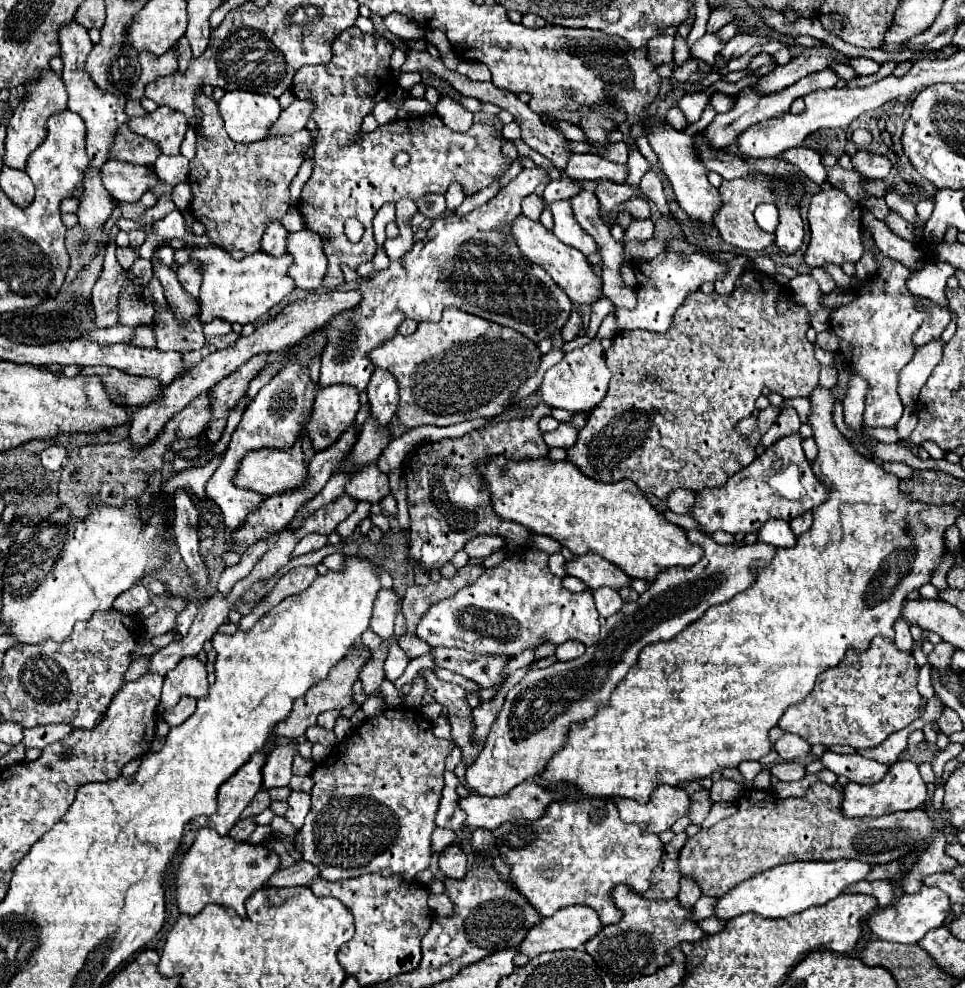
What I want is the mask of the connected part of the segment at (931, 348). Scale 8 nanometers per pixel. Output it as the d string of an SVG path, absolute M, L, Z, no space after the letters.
M942 340L928 342L928 346L916 350L914 358L902 368L898 376L898 396L904 406L914 406L918 402L922 386L926 384L934 366L942 358L942 346L944 346Z

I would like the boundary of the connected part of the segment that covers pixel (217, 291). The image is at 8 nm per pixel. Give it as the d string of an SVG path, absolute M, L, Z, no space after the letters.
M196 246L192 260L202 262L204 280L200 286L200 320L210 322L212 318L222 318L230 324L248 324L264 316L272 306L276 306L284 296L294 290L294 280L288 274L288 268L294 264L292 254L272 256L258 250L256 254L234 260L224 248L218 246Z

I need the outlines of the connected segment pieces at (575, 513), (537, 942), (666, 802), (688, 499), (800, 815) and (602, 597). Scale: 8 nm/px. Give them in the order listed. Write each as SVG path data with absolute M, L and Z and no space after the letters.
M490 456L488 460L482 460L478 464L478 470L484 478L484 484L492 498L494 512L510 522L518 522L530 532L550 536L558 540L562 546L566 546L576 556L584 556L588 552L594 552L616 566L620 566L630 578L646 578L654 580L658 572L670 568L670 566L692 566L702 558L702 550L688 542L686 532L668 522L660 512L652 508L652 504L644 498L644 494L638 490L638 486L632 480L620 480L614 484L604 484L588 478L582 474L576 464L572 462L554 462L548 456L542 458L524 458L524 460L512 460L506 456Z
M568 906L568 908L562 908L558 910L554 916L550 918L544 918L538 926L534 926L526 940L520 944L520 952L518 956L514 958L514 964L516 966L524 966L528 960L532 960L534 956L542 954L542 952L552 952L552 950L564 950L564 948L580 948L584 950L584 944L588 940L592 940L596 934L600 934L600 930L604 928L600 916L596 914L594 908L590 906Z
M658 786L652 792L650 802L640 804L632 798L618 798L616 806L620 818L632 824L646 824L648 832L664 832L672 824L690 812L690 796L678 786Z
M678 488L674 492L668 494L668 500L666 500L666 506L668 510L676 512L676 514L686 514L690 508L692 508L692 500L694 500L694 492L692 490L684 490L684 488Z
M814 782L814 784L808 788L808 792L806 792L804 796L800 796L800 798L778 798L774 792L768 792L768 790L754 790L754 788L752 788L750 792L746 790L746 792L742 794L740 802L738 802L740 810L738 810L734 816L730 816L730 818L726 818L726 820L720 820L720 822L714 824L712 828L700 830L696 836L690 836L690 838L688 838L688 842L684 844L684 848L682 848L682 852L680 852L680 872L682 872L684 876L692 876L692 878L700 884L702 894L720 898L722 894L728 894L728 892L730 892L734 886L738 886L740 882L744 882L744 880L748 880L748 878L752 878L752 876L756 876L756 874L760 874L760 872L764 872L764 870L768 870L768 868L774 868L774 866L778 866L778 864L798 862L798 860L840 860L840 858L856 858L856 860L862 860L862 862L868 862L868 864L886 864L886 862L904 858L906 854L910 854L910 852L916 850L918 846L926 844L926 842L934 836L934 820L928 816L928 812L924 812L924 810L920 810L920 808L918 808L918 810L910 810L910 812L892 812L892 814L876 816L876 818L872 818L872 816L870 816L870 818L848 818L848 816L842 814L842 801L842 792L836 790L834 786L826 784L826 782Z
M600 588L600 590L594 590L594 600L596 600L596 608L600 612L600 616L608 618L610 614L618 612L620 606L624 604L620 594L612 588Z

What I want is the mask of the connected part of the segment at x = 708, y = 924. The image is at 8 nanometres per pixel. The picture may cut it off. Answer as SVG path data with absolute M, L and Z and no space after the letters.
M712 916L712 918L702 920L700 926L706 930L706 934L716 934L716 932L722 932L726 928L726 920L720 920L720 918Z

